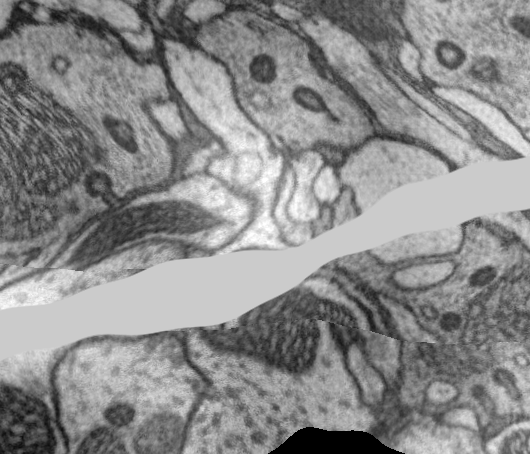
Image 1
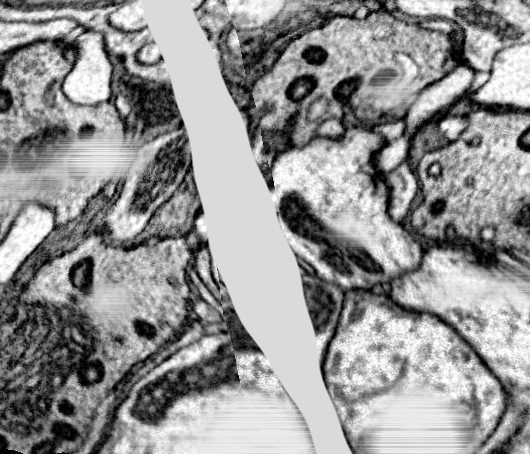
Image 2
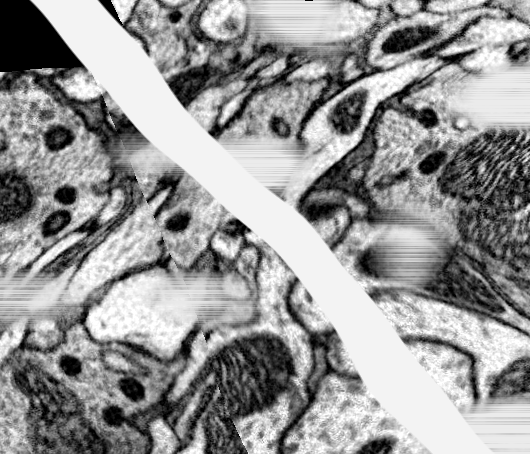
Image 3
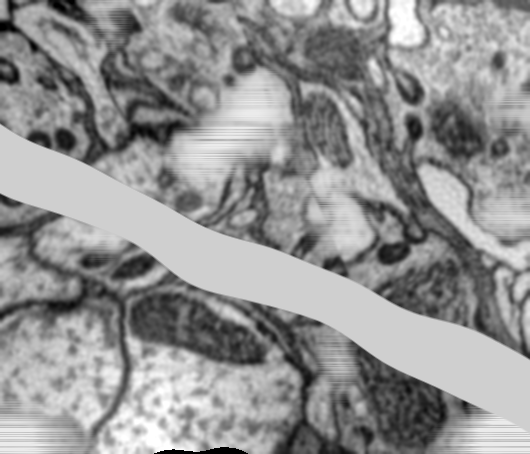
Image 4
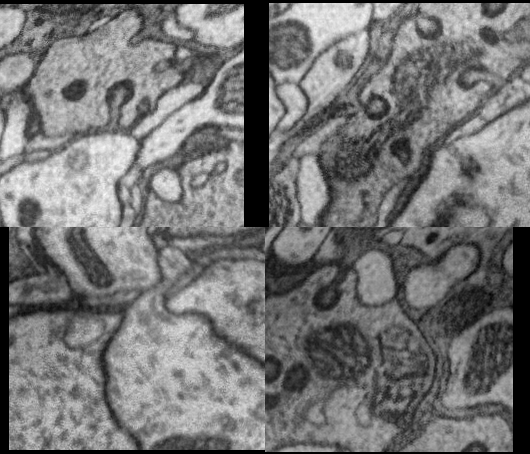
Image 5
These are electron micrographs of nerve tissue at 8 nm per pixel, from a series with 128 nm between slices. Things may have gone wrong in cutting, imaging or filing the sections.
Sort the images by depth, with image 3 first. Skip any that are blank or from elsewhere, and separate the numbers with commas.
3, 1, 4, 2, 5

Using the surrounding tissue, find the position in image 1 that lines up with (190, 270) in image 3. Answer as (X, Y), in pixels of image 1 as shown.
(342, 184)

